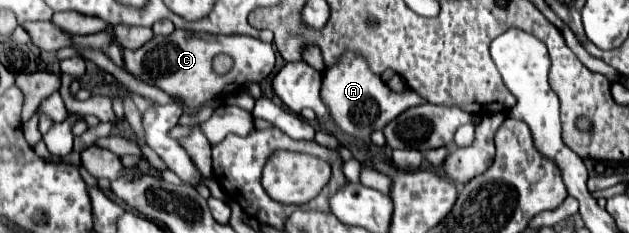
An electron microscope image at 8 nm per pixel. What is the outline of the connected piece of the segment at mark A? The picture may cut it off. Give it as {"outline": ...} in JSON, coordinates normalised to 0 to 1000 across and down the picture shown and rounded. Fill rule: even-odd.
{"outline":[[[561,219],[545,227],[542,253],[526,296],[517,305],[510,365],[510,425],[526,476],[533,536],[539,536],[548,571],[568,597],[580,597],[593,562],[609,554],[644,468],[676,442],[676,425],[663,416],[663,399],[653,399],[653,382],[647,382],[644,399],[625,399],[596,313],[590,313],[583,253]]]}

